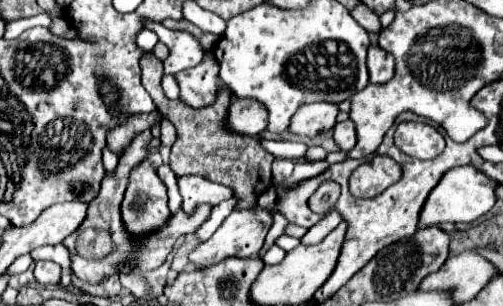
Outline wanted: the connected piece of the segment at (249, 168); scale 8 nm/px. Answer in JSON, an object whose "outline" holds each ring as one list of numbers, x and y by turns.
{"outline":[[146,53,140,59,142,69,142,85,154,99,156,109,168,117,176,127,176,141,172,145,170,155,170,167,172,171,182,175,202,175,210,181,224,183,230,189,234,189,234,195,238,198,236,209,250,209,257,204,258,195,266,191,272,185,272,161,274,157,262,149,260,141,256,137,240,135,228,129,228,105,230,105,230,89,224,85,214,105,204,109,190,109,188,105,180,105,180,99,170,101,164,97,164,91,160,87,162,79,162,61,154,53]]}

